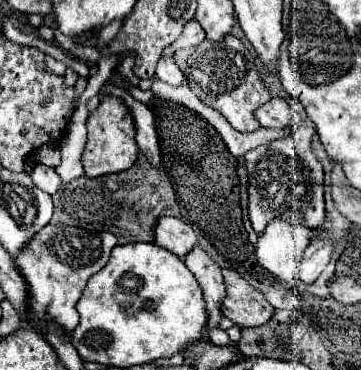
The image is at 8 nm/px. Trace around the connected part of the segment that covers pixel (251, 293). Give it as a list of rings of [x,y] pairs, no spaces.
[[[223,269],[227,283],[227,299],[223,301],[223,315],[239,327],[261,327],[265,325],[275,307],[265,299],[265,295],[249,285],[235,269]]]

